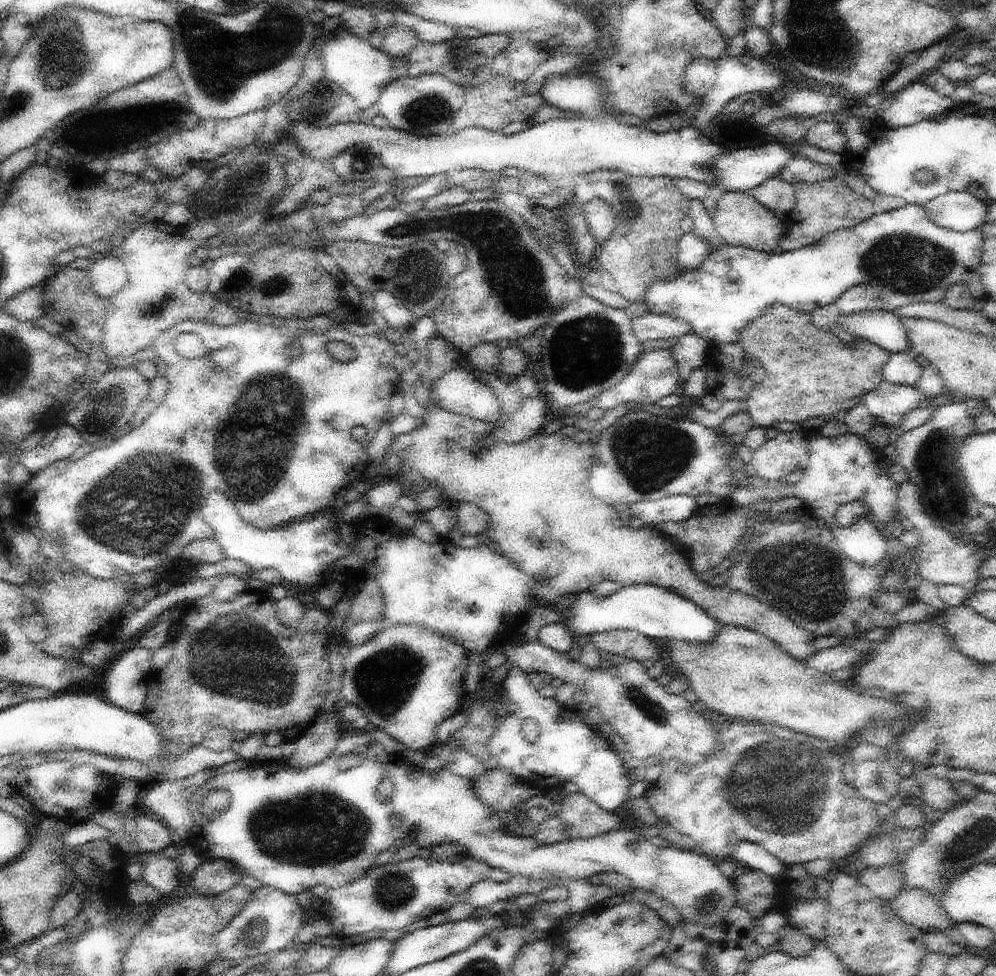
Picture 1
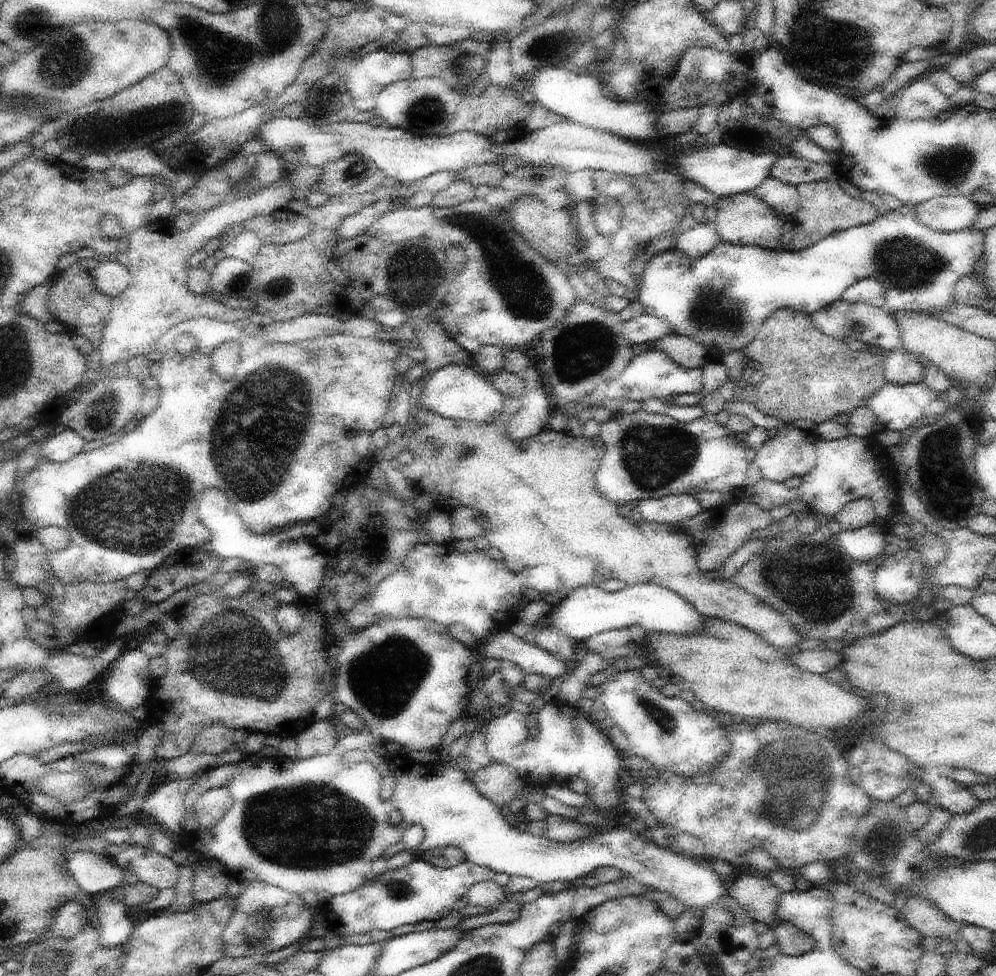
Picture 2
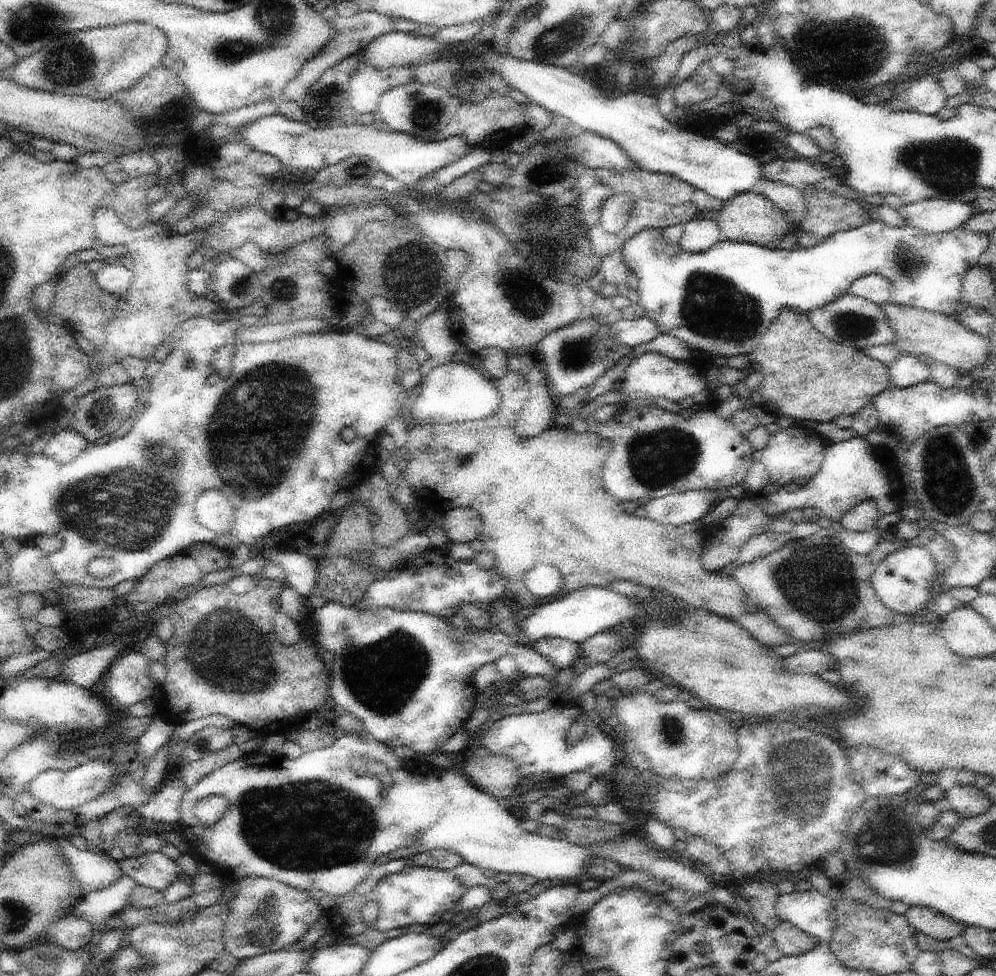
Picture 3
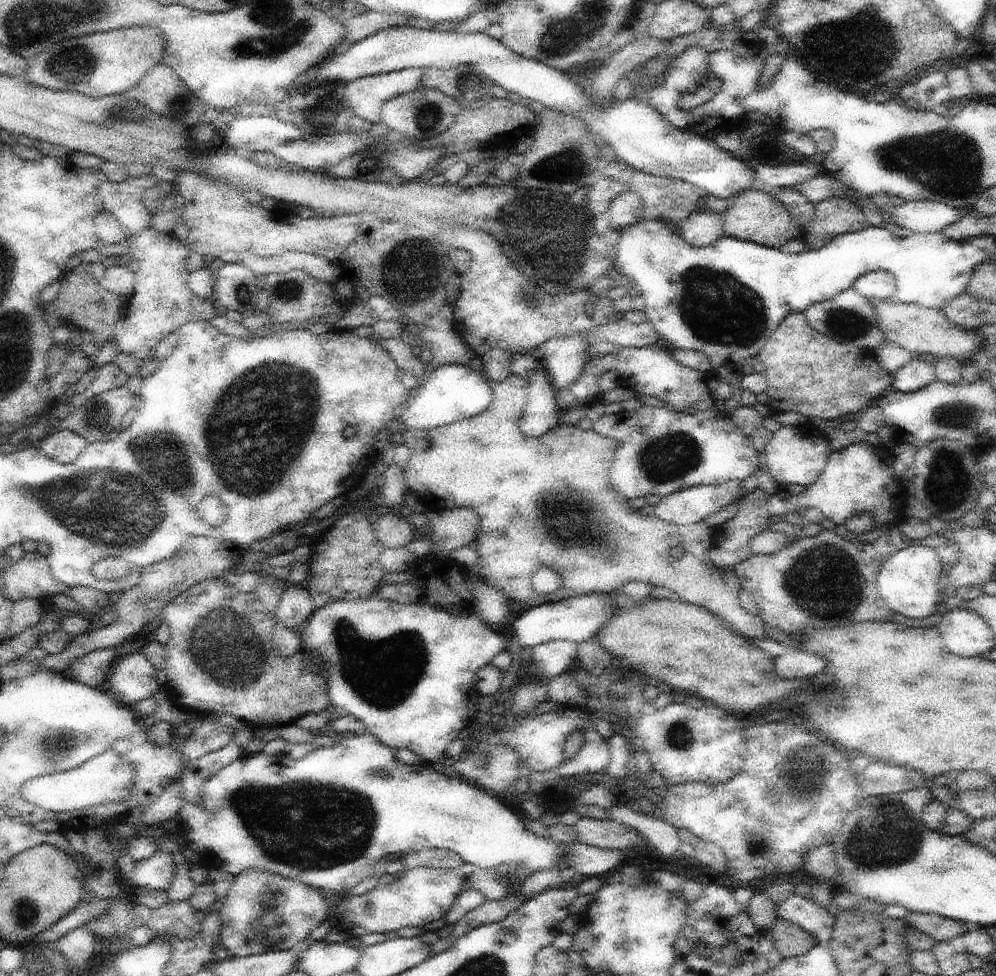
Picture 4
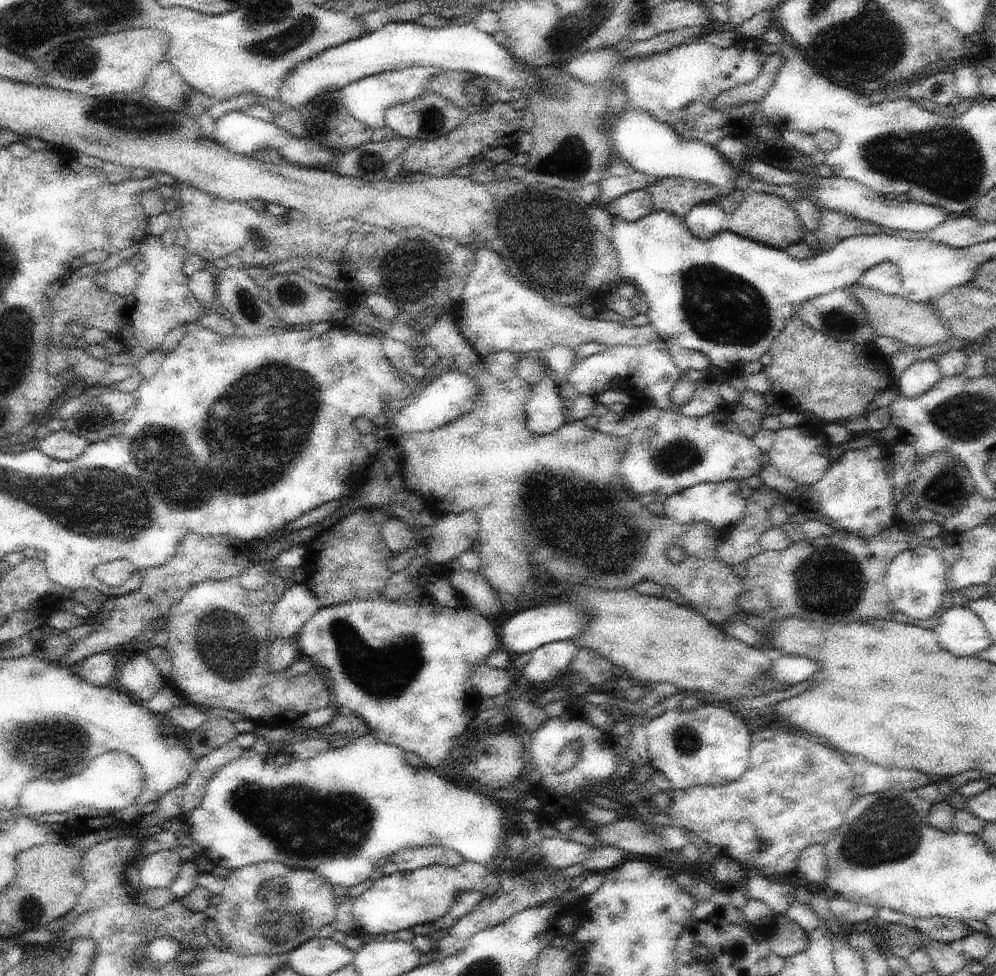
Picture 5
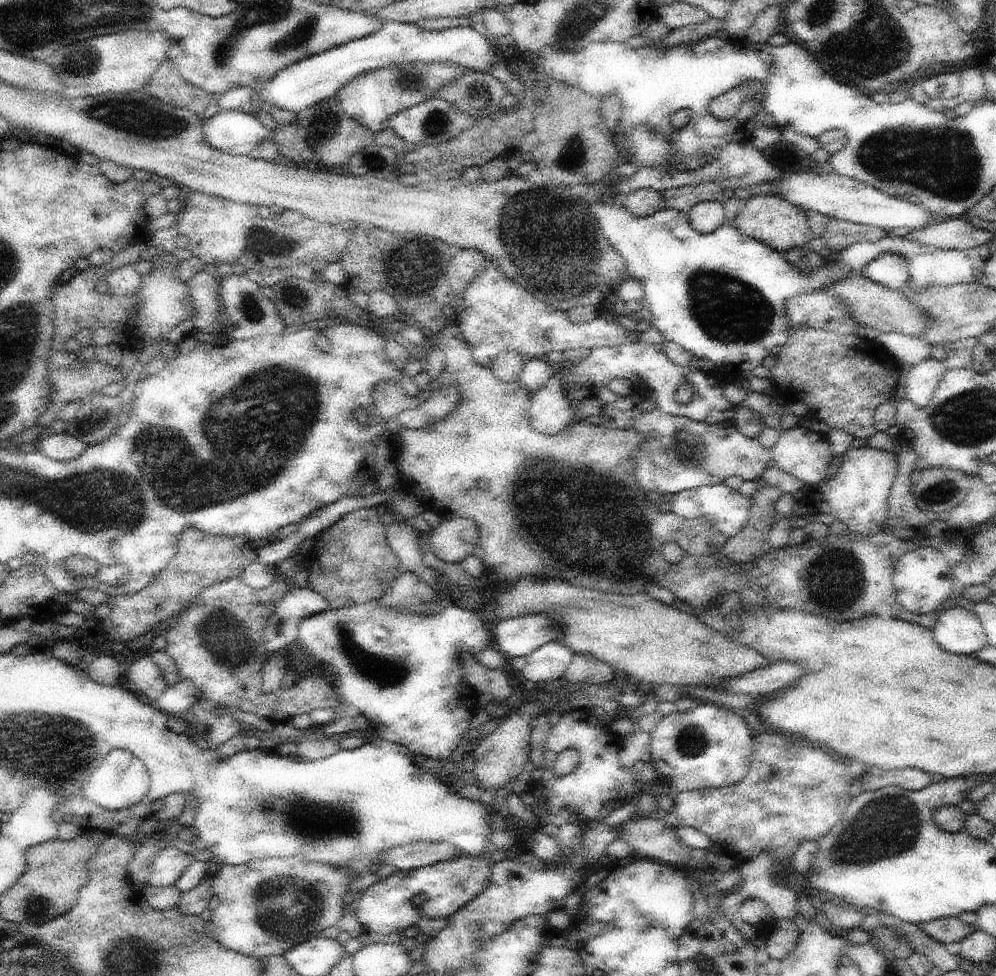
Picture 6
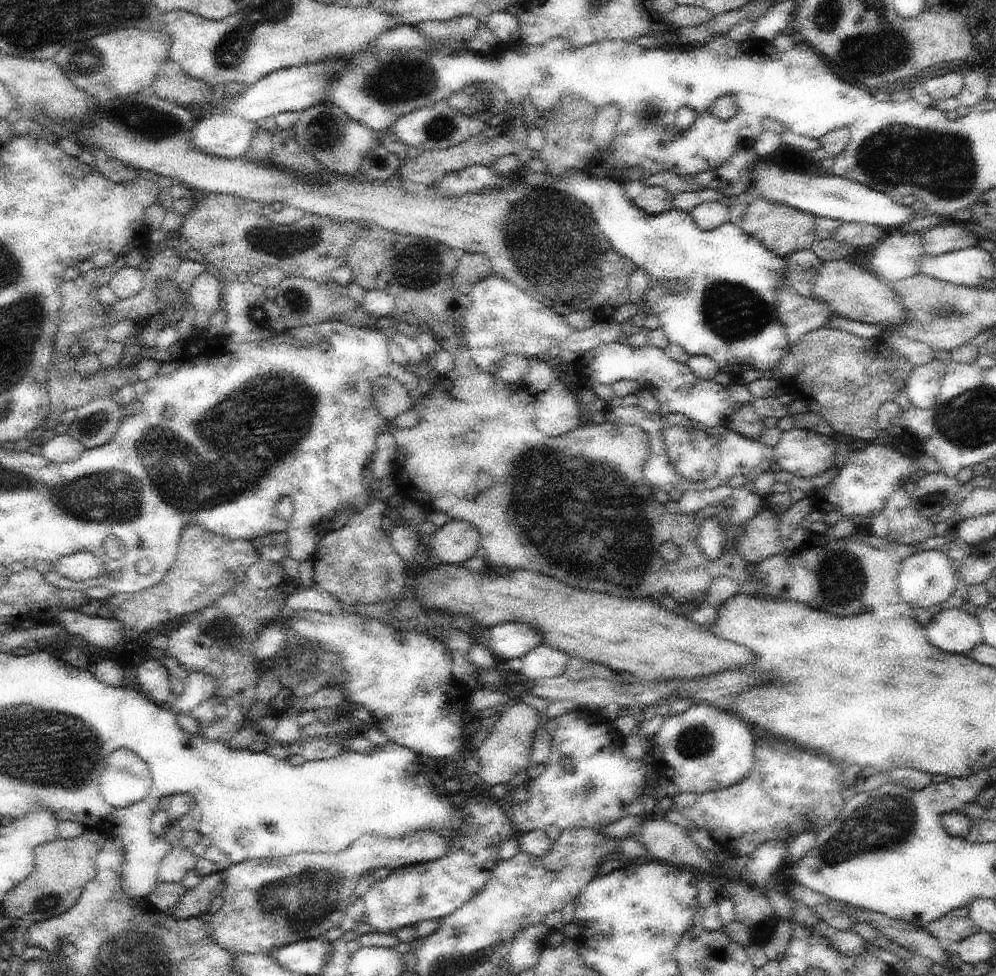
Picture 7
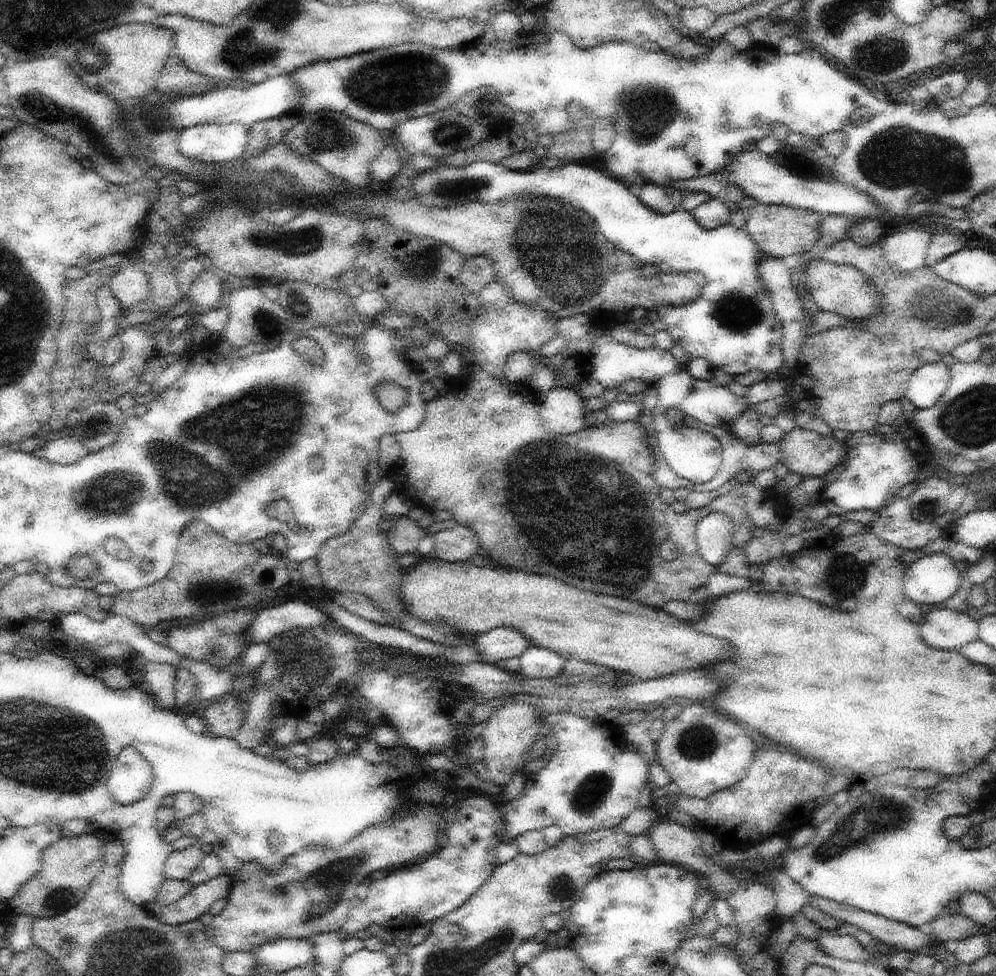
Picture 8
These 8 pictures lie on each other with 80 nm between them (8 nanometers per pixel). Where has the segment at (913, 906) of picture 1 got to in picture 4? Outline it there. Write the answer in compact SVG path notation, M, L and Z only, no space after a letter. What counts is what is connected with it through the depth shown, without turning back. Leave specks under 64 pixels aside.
M909 912L903 921L908 927L917 928L938 943L948 942L956 936L964 936L971 927L970 924L962 921L928 913Z

